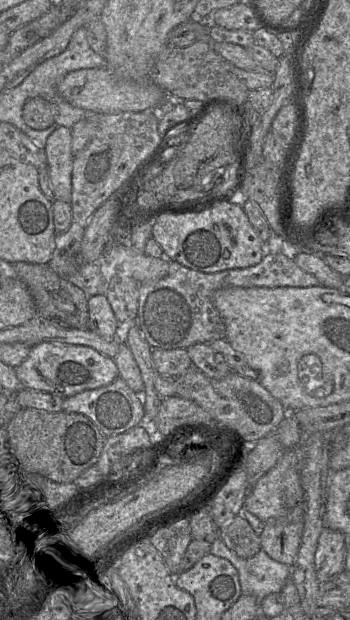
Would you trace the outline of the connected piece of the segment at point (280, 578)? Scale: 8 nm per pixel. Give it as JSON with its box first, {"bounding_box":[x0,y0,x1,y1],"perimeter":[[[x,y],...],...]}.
{"bounding_box":[210,537,292,603],"perimeter":[[[219,537],[211,543],[210,553],[228,560],[236,568],[242,594],[254,596],[259,603],[271,593],[281,593],[283,586],[292,574],[291,566],[273,560],[262,549],[250,558],[245,559],[237,556]]]}

